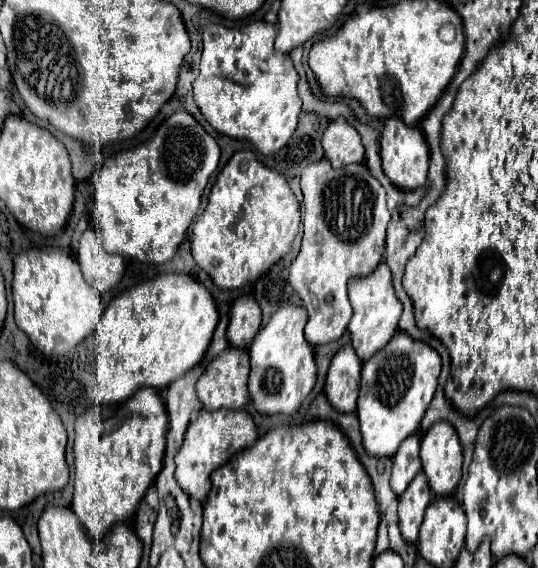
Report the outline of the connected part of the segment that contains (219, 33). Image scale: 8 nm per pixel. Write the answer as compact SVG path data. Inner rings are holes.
M256 22L240 28L226 28L220 24L208 24L202 32L204 52L200 62L200 74L194 82L194 102L198 104L206 122L220 134L248 140L264 156L278 152L294 134L300 116L300 96L298 96L298 72L292 66L290 56L278 56L274 52L276 28L266 22Z

